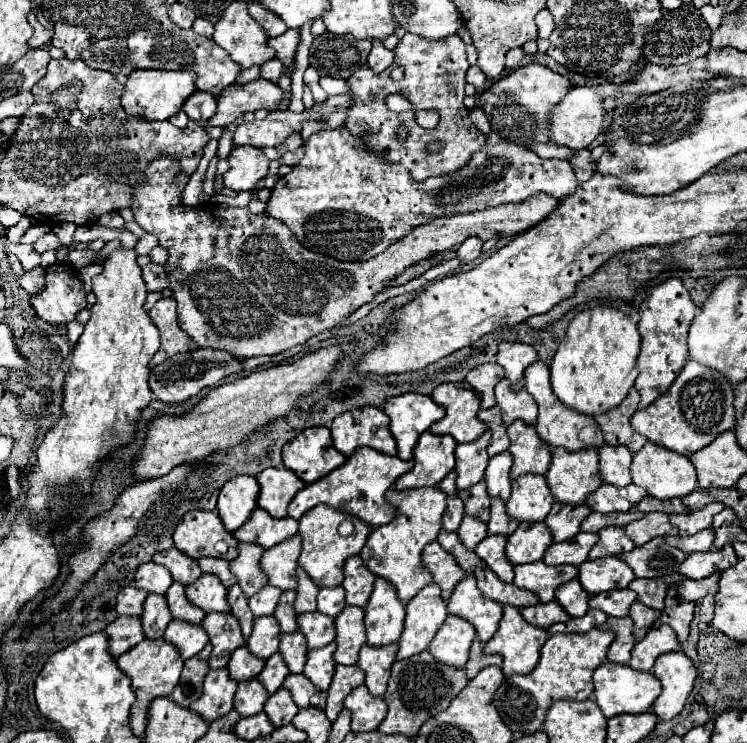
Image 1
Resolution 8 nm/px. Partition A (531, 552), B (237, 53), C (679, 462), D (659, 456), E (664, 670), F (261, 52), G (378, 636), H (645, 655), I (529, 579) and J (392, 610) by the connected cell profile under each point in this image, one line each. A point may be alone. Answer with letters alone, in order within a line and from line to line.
A
B F
C D
E
G J
H
I

